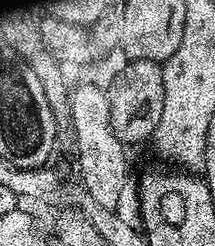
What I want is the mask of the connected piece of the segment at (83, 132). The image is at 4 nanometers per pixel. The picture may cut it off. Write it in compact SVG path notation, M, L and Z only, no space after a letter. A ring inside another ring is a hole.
M84 83L81 87L73 86L70 91L70 109L72 110L70 131L76 137L76 163L80 166L80 179L84 182L89 197L101 207L101 212L115 212L118 197L122 197L122 193L129 190L130 183L128 183L128 155L124 152L127 151L126 144L118 141L112 128L107 90L103 86L95 87L92 83Z

